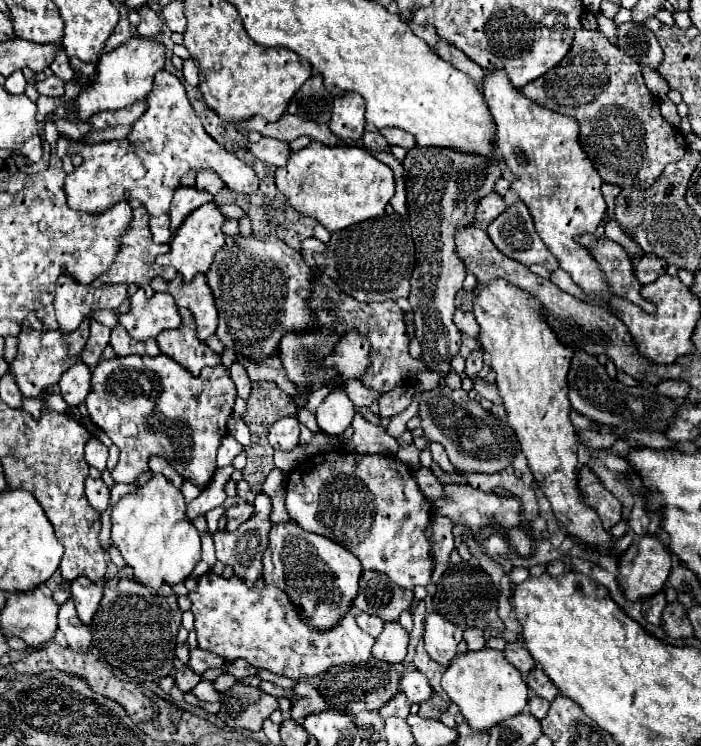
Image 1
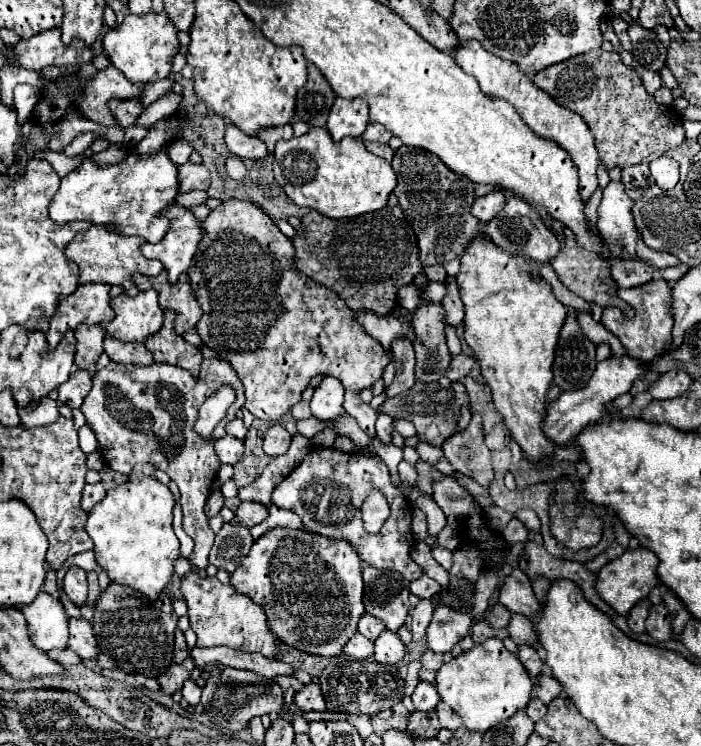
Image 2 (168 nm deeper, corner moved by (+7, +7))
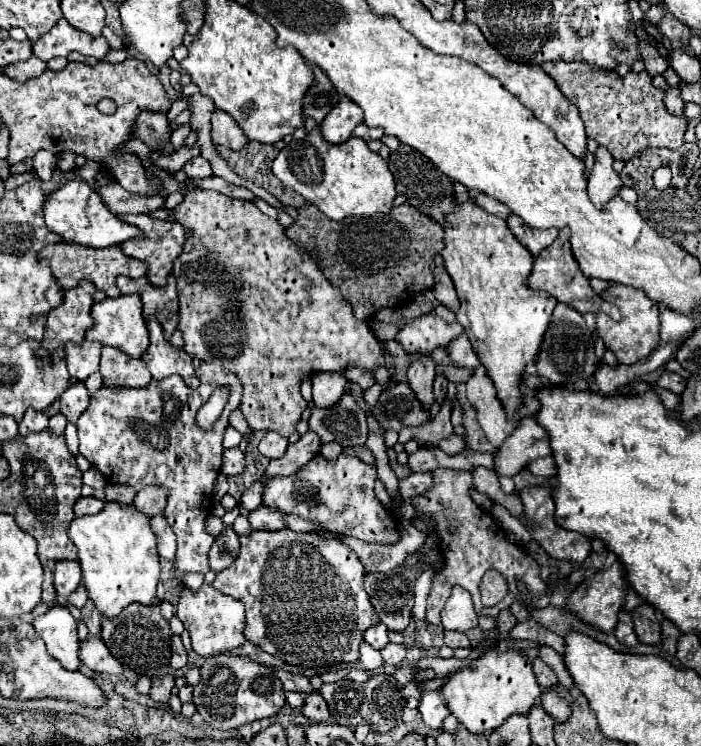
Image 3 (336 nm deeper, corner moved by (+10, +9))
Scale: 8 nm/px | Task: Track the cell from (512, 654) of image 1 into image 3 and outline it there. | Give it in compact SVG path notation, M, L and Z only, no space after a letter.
M536 658L534 660L534 674L538 676L538 682L540 682L540 688L542 690L546 690L546 688L552 688L552 686L556 686L558 684L558 678L556 678L556 674L540 660L540 658Z

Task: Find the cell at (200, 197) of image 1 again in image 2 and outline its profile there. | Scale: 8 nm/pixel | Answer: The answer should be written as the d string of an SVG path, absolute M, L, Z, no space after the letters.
M187 162L187 164L179 166L177 180L179 180L179 192L185 194L185 192L193 192L193 190L207 190L211 176L203 164Z

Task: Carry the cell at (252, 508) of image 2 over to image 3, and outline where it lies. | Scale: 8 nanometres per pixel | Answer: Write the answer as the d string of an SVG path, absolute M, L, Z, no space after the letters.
M260 506L254 512L250 512L248 520L254 530L282 530L282 528L286 528L284 514L280 510L266 508L266 506Z

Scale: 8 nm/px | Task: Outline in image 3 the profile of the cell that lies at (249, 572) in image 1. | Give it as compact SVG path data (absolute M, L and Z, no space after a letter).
M226 528L214 542L208 560L210 560L210 570L214 572L222 572L224 568L228 568L234 558L238 556L240 550L240 542L238 542L238 534L232 528Z

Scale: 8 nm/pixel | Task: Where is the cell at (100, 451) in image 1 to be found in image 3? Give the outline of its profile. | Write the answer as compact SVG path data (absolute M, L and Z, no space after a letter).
M94 466L90 467L82 474L82 482L94 489L105 488L107 485L106 477Z

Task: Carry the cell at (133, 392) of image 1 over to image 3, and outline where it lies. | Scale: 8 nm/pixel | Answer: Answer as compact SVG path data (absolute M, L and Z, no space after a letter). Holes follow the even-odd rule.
M202 361L195 374L200 380L196 390L188 388L176 374L150 382L140 390L102 386L76 422L80 454L110 482L130 484L136 490L150 484L168 488L162 514L178 538L174 578L180 584L186 572L206 574L210 570L208 550L214 544L214 536L204 530L204 520L210 514L214 480L222 466L222 436L228 428L228 414L240 406L242 398L242 384L220 364ZM216 386L230 388L230 404L222 410L220 422L214 422L214 432L202 432L196 424L196 414L202 404L208 402Z

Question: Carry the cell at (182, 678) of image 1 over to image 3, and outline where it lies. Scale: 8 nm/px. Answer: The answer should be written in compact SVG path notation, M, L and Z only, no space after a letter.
M162 676L158 680L152 682L152 688L150 688L150 698L156 700L156 702L162 702L166 704L170 700L170 692L174 688L174 676Z

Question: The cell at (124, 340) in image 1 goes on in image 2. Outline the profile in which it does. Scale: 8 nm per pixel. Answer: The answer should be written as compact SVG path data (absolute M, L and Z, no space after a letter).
M105 336L105 352L111 360L123 362L123 364L151 364L153 356L149 356L149 350L145 344L125 344L121 340L113 340L113 336Z

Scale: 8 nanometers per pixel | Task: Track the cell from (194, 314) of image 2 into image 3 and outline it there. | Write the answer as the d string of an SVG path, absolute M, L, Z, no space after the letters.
M118 276L116 280L122 294L136 292L142 300L142 314L144 318L156 316L164 328L164 338L168 340L178 326L178 294L176 294L176 280L170 276L164 288L156 288L146 278L130 280L126 276Z

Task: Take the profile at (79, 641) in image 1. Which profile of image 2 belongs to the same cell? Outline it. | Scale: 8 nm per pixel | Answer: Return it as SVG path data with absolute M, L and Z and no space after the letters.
M69 618L69 648L83 660L97 658L99 648L97 648L89 620Z

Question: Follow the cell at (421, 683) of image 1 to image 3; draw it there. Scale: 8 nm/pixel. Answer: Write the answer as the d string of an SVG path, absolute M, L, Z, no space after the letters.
M424 692L422 698L420 698L420 708L418 710L420 710L426 726L430 726L434 730L440 730L444 718L450 716L448 706L444 704L444 700L440 698L438 692Z

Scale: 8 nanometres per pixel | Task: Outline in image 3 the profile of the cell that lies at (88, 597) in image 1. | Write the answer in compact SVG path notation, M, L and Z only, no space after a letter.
M58 560L54 566L54 588L60 598L70 596L80 584L80 566L76 560Z

